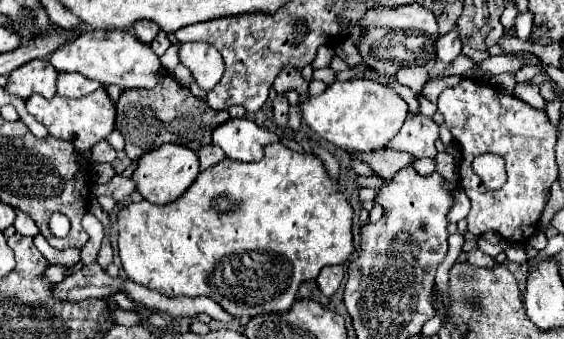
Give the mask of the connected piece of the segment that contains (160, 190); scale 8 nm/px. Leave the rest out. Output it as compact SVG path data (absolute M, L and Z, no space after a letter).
M160 146L158 150L152 150L150 154L144 154L140 158L140 166L134 172L134 182L138 186L138 192L154 202L154 204L168 204L176 198L180 198L186 188L196 180L200 174L200 162L198 154L192 150L186 150L182 146Z

